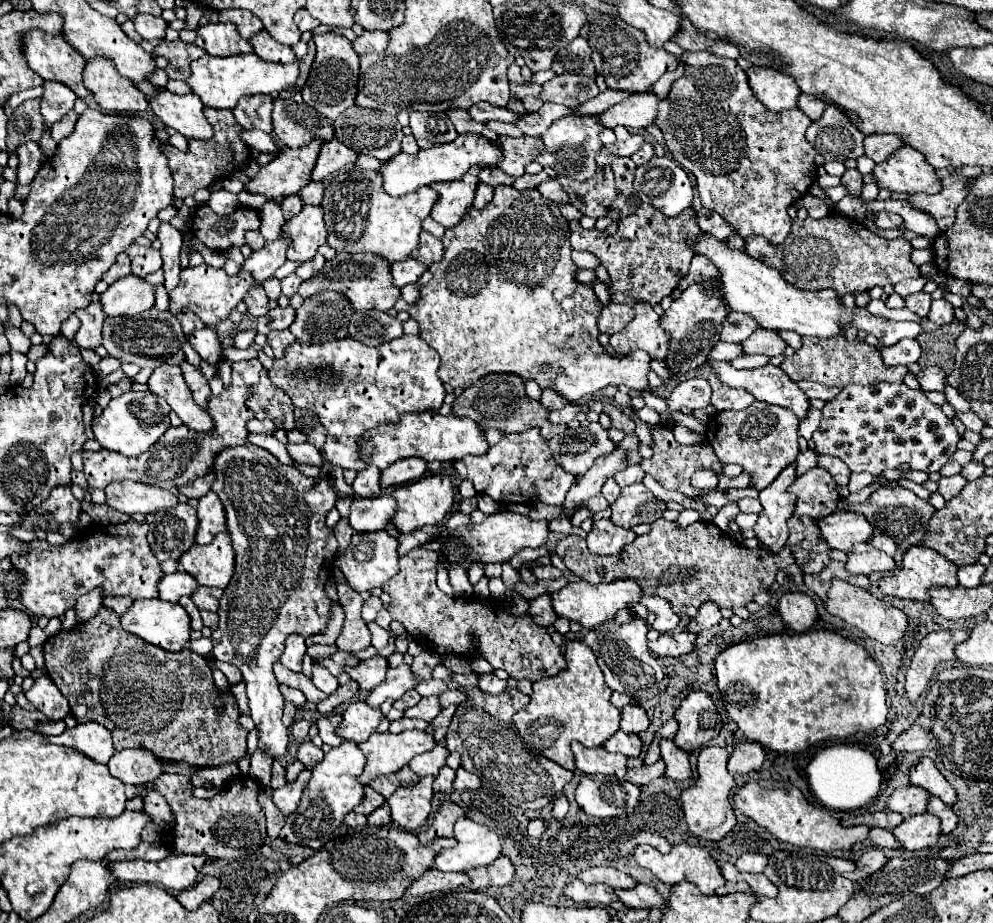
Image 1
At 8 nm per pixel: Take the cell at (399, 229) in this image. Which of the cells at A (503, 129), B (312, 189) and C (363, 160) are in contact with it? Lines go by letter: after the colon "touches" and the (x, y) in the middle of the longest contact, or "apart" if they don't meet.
A: apart
B: touches (323, 193)
C: touches (365, 169)

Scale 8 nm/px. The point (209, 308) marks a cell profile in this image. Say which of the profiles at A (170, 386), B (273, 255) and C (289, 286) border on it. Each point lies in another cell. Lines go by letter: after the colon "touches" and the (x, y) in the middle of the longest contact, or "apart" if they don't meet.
A: apart
B: touches (251, 275)
C: apart

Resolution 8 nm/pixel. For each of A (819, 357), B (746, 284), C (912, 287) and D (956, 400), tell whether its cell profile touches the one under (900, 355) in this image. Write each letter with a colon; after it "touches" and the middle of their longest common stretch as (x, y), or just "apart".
A: touches (889, 365)
B: touches (899, 340)
C: apart
D: apart

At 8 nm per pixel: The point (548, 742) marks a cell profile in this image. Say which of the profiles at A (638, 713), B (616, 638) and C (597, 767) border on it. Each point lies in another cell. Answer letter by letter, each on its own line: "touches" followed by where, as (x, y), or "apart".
A: touches (619, 719)
B: touches (598, 665)
C: touches (583, 745)

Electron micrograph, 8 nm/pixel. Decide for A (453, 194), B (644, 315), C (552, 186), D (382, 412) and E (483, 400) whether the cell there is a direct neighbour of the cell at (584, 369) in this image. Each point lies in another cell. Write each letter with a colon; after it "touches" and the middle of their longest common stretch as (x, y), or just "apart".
A: touches (461, 218)
B: touches (633, 350)
C: touches (545, 196)
D: touches (437, 353)
E: touches (497, 373)

